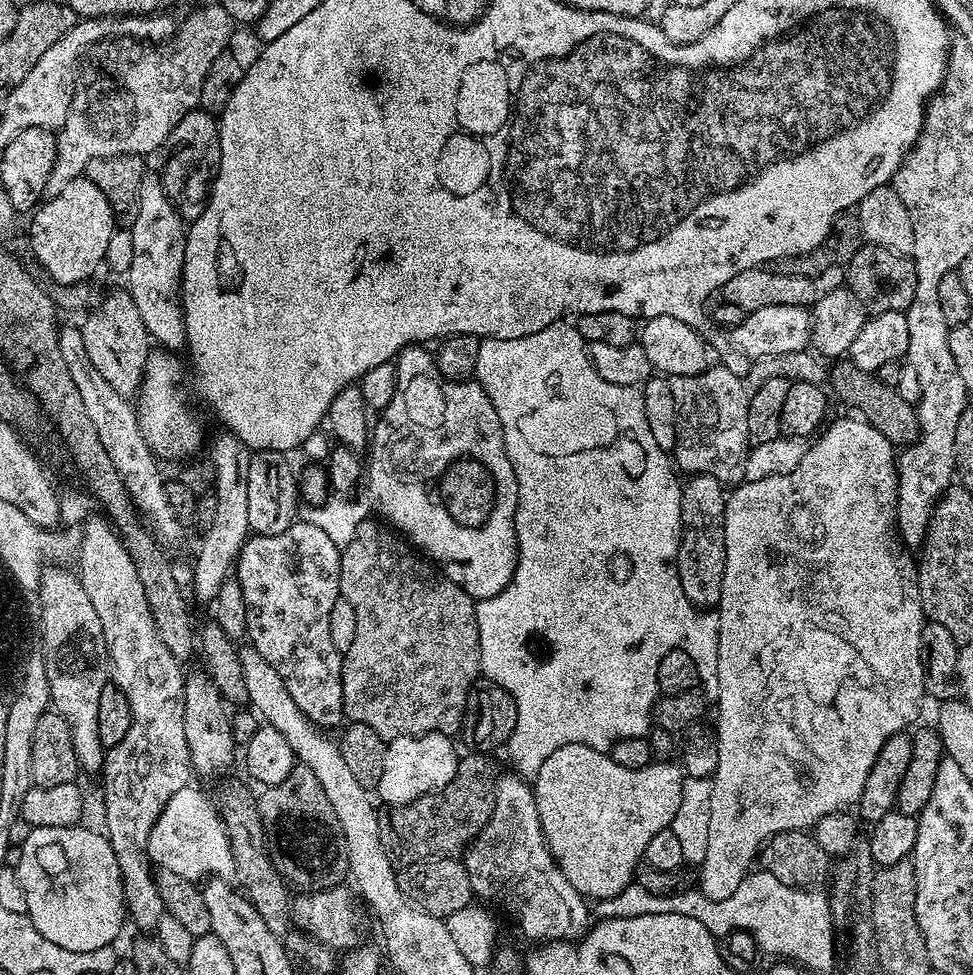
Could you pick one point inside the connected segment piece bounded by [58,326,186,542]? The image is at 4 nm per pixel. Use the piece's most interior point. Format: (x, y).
(118, 425)

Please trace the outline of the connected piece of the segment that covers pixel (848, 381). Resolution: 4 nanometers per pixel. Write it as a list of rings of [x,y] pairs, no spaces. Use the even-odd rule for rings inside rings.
[[[849,360],[837,361],[829,369],[828,384],[831,393],[844,402],[848,407],[856,410],[868,424],[896,448],[905,448],[919,439],[919,424],[915,405],[906,402],[895,388],[882,383],[875,373],[859,370],[858,366]]]

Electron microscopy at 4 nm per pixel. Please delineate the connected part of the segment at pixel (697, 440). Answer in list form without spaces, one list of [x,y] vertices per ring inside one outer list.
[[[715,366],[705,368],[697,376],[671,377],[671,381],[676,407],[675,467],[684,474],[718,478],[725,486],[741,483],[750,451],[746,430],[750,392],[745,381],[730,369]]]

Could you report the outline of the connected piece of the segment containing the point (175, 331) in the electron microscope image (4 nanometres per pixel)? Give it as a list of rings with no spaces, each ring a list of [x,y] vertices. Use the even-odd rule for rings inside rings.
[[[145,175],[142,190],[138,194],[138,218],[130,229],[132,235],[132,257],[128,260],[128,284],[126,291],[134,298],[138,314],[146,326],[149,337],[156,340],[161,349],[183,349],[186,344],[186,322],[182,281],[184,279],[185,221],[170,202],[159,175]]]

